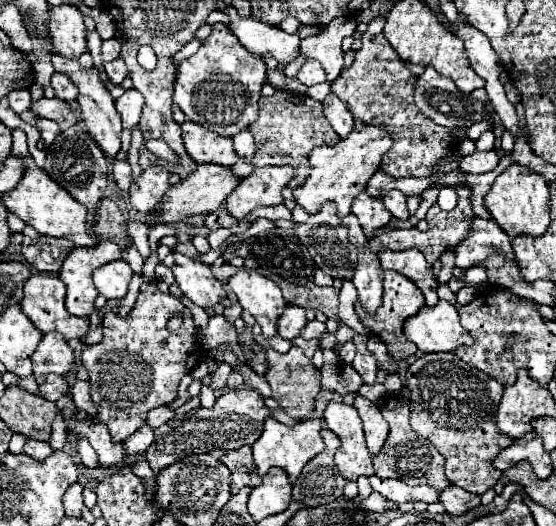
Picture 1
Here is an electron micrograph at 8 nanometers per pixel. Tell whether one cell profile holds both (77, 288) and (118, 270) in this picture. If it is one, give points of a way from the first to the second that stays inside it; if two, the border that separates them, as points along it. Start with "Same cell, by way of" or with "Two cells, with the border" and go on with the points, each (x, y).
Two cells, with the border (99, 294), (93, 281), (93, 273), (100, 266), (108, 264), (108, 262), (123, 259)

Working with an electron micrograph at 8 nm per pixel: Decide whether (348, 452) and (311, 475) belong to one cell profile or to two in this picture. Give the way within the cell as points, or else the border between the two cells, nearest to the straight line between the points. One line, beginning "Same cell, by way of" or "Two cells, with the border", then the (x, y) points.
Two cells, with the border (323, 422), (328, 425), (328, 428), (341, 441), (341, 446), (334, 456), (334, 464), (338, 472), (347, 481)

